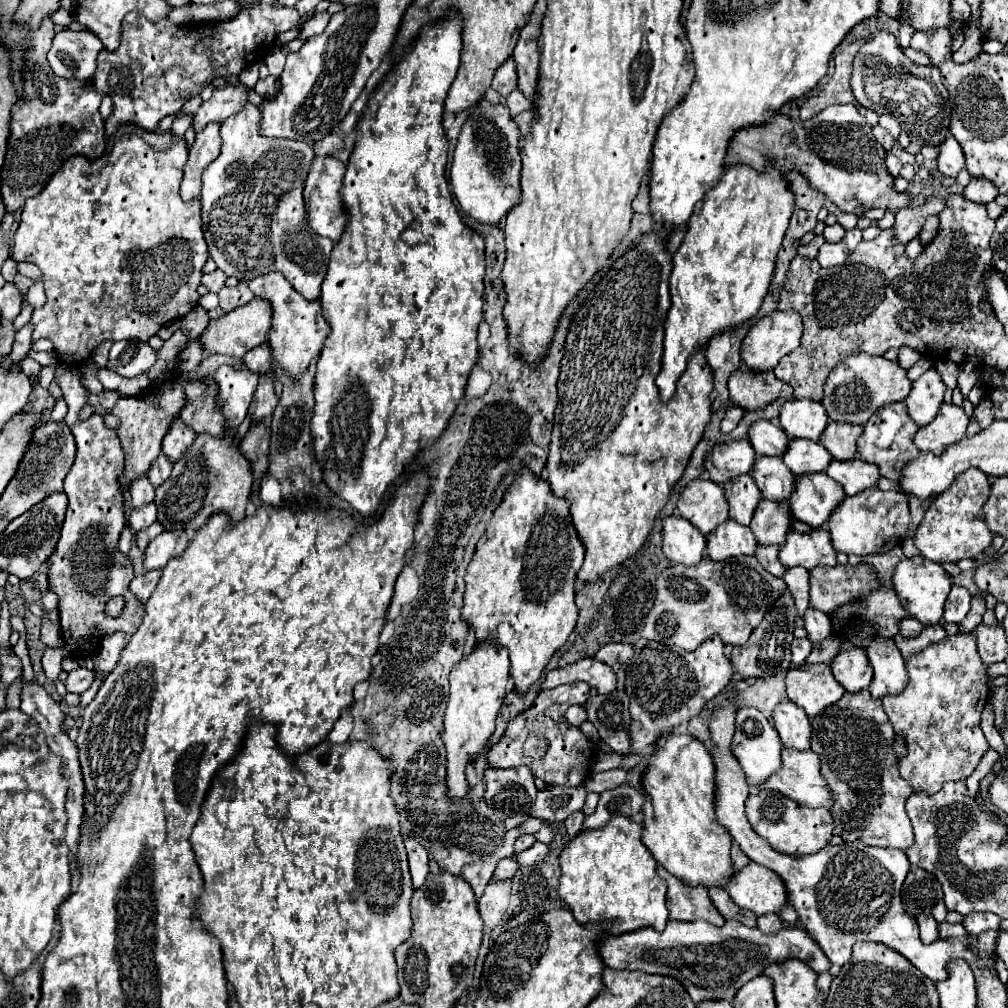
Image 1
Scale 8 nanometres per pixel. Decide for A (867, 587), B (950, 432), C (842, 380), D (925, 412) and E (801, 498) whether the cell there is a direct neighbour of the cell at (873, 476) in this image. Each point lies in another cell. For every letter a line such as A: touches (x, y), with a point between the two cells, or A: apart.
A: apart
B: apart
C: apart
D: apart
E: touches (836, 482)

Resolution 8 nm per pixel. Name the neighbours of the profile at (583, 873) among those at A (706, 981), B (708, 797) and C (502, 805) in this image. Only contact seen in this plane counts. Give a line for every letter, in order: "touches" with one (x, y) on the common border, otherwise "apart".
A: touches (641, 927)
B: touches (647, 848)
C: apart

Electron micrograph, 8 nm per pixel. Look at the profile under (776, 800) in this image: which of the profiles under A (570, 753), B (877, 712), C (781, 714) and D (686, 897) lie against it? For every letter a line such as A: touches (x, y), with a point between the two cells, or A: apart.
A: apart
B: touches (833, 822)
C: apart
D: apart

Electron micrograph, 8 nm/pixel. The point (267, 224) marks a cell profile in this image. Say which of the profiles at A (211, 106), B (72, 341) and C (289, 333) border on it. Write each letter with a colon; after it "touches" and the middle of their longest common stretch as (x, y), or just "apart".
A: touches (236, 113)
B: touches (202, 229)
C: touches (287, 281)

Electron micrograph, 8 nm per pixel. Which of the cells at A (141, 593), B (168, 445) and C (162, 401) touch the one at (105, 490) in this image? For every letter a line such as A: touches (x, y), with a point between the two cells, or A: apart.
A: touches (132, 593)
B: apart
C: touches (124, 459)

